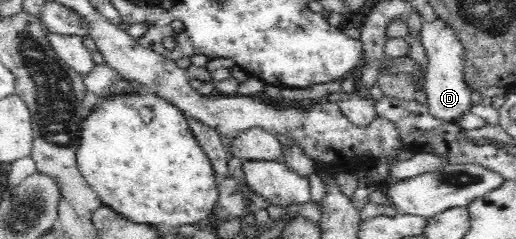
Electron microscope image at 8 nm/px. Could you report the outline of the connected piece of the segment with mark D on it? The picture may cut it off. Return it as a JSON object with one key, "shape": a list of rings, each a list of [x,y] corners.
{"shape":[[[436,18],[432,22],[423,22],[421,28],[421,42],[427,53],[428,65],[425,75],[425,92],[427,93],[427,106],[432,116],[452,122],[461,121],[469,113],[472,107],[470,94],[473,89],[464,81],[463,68],[463,47],[457,41],[456,33],[449,25]]]}

